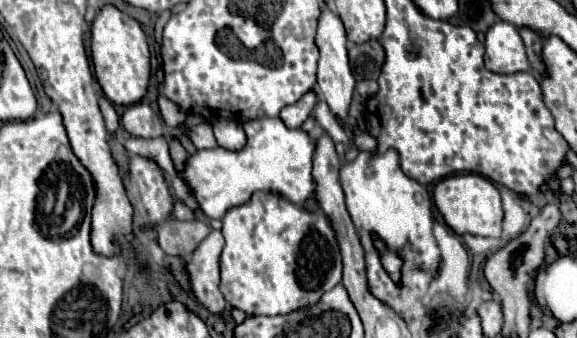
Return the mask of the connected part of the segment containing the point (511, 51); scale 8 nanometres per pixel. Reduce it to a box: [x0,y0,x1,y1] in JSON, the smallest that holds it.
[486,21,530,73]

